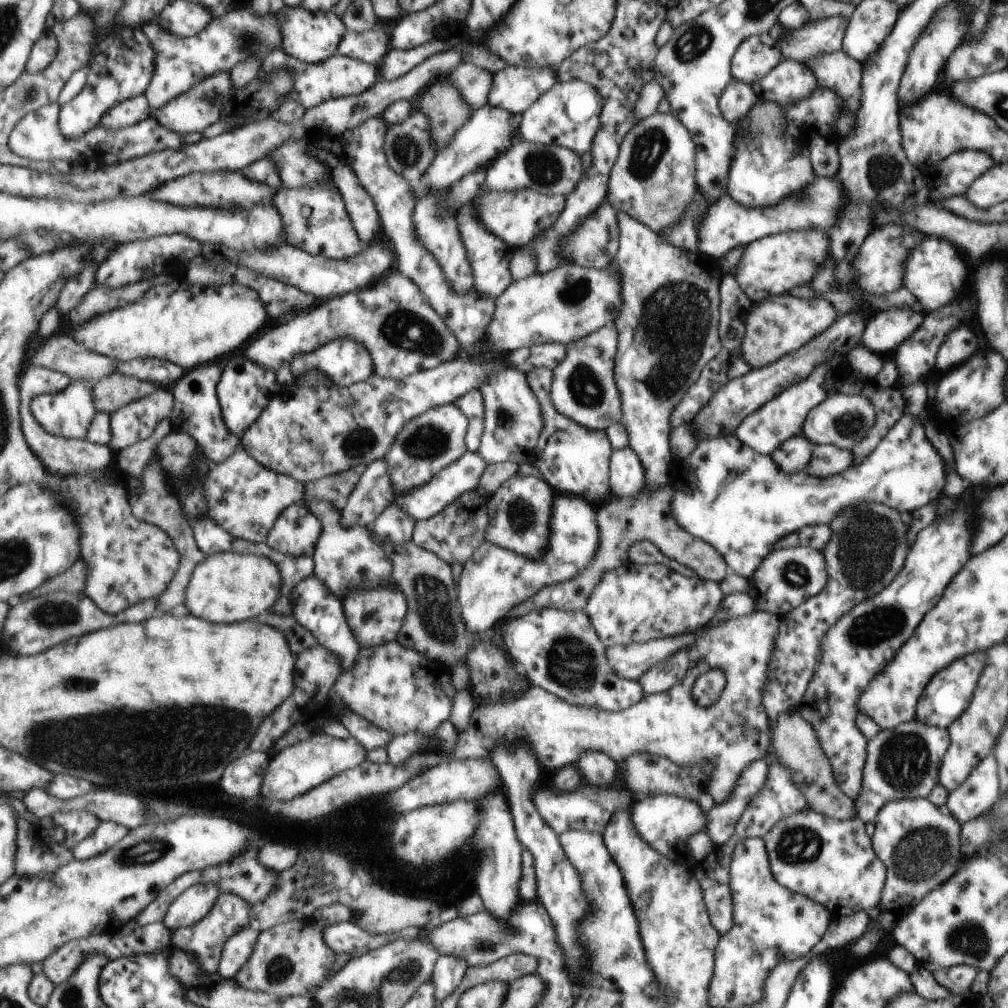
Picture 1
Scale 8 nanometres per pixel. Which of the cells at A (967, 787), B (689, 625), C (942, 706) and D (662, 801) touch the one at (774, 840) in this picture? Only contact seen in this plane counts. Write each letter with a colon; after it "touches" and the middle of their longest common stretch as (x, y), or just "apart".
A: apart
B: apart
C: apart
D: apart

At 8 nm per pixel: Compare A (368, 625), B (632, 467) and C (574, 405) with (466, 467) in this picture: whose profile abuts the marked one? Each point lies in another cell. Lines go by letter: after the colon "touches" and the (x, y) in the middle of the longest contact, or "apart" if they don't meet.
A: apart
B: apart
C: apart

